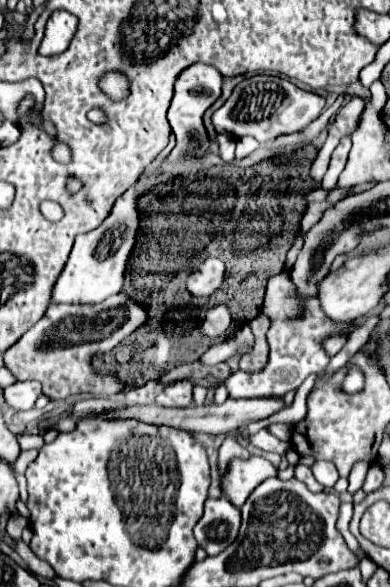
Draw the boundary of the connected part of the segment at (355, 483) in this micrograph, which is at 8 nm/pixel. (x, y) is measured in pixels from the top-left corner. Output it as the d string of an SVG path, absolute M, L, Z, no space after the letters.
M364 461L357 462L353 466L348 476L348 491L350 491L350 493L354 493L354 491L358 491L358 489L362 487L362 483L364 483L364 477L366 477L368 469L370 469L370 465L366 465L366 462Z

